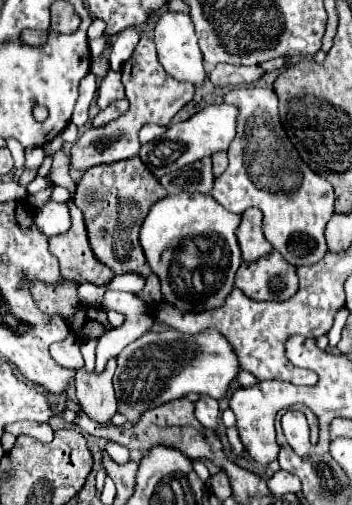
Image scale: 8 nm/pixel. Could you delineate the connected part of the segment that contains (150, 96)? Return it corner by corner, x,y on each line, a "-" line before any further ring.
141,37
139,47
135,49
135,55
131,55
131,59
123,65
121,73
123,73
125,95
127,99
131,99
131,105
119,119
113,119
111,123
103,127
91,127
77,139
77,143
71,147
71,165
77,169
85,171
101,163
115,163
115,161
135,157
141,149
139,129
147,123
169,125
173,115
181,107
185,107
195,93
195,85
177,81
163,69
163,65
157,59
155,43
149,37

